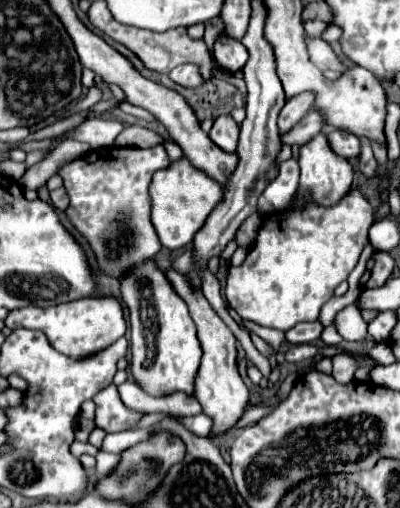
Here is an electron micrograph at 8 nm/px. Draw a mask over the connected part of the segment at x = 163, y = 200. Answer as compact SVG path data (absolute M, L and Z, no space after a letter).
M182 156L176 162L170 162L166 170L158 170L150 182L150 220L156 228L156 234L162 246L178 250L192 242L194 234L202 228L206 216L222 200L222 188L214 182L204 170L190 166Z

